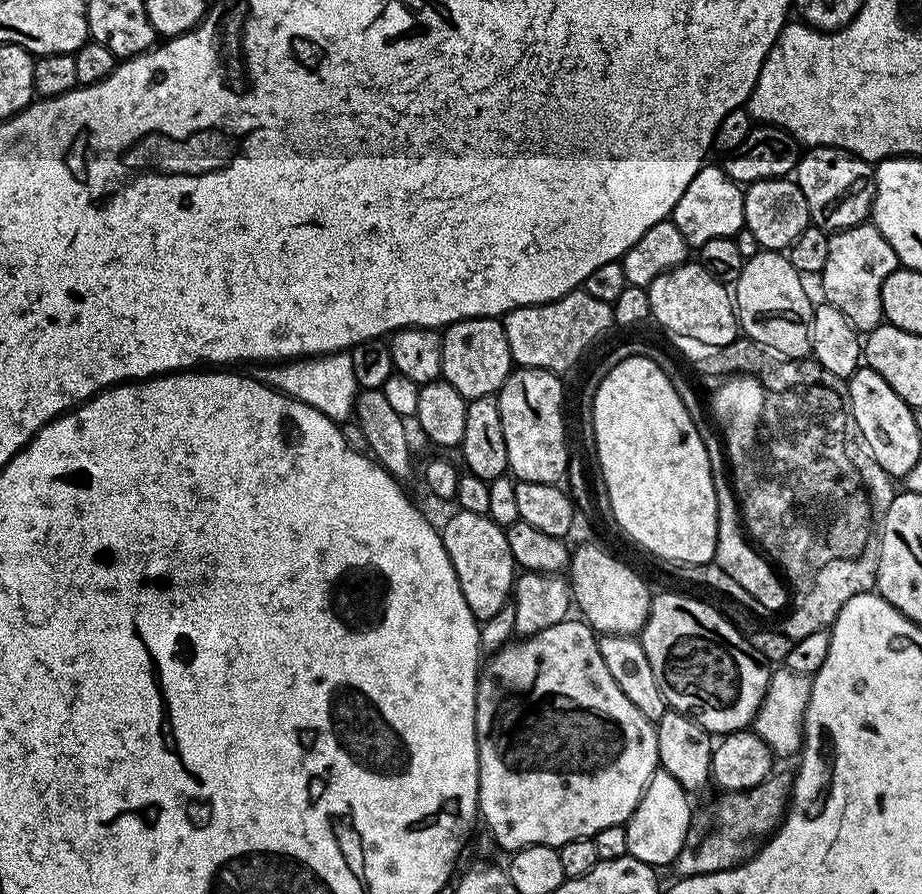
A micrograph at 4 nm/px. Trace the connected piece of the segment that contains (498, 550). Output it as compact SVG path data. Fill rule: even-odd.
M459 510L442 524L446 554L454 566L458 586L466 598L466 606L483 622L505 611L518 575L516 559L510 554L507 531L482 514L470 514Z

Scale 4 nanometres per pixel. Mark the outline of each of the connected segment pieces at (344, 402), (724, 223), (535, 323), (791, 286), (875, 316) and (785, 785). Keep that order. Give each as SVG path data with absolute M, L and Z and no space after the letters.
M347 351L260 366L255 369L254 376L283 396L294 398L306 406L314 406L314 410L326 414L326 418L331 420L344 422L353 415L358 385L354 378L354 362Z
M705 163L698 174L690 178L690 186L682 190L682 198L678 198L670 218L674 226L682 230L682 238L686 238L689 246L696 250L710 242L710 238L734 238L738 230L744 227L744 193L741 185L726 175L719 163Z
M583 290L568 292L562 298L545 304L515 308L503 317L506 342L513 361L521 368L541 368L547 372L564 371L583 354L591 340L596 340L608 327L613 327L611 303L592 298Z
M761 250L747 257L742 266L742 274L734 285L734 307L738 328L751 343L762 346L774 346L790 358L804 358L812 351L812 313L814 300L808 297L804 289L805 277L788 261L787 255L780 250Z
M871 222L833 232L828 241L830 251L826 257L826 266L818 276L821 286L824 287L823 299L842 310L842 314L846 314L857 332L873 332L884 320L882 282L886 282L886 278L890 278L890 274L894 274L901 267L900 259L894 254L894 246L890 246L890 242L882 238L876 225Z
M773 774L758 786L741 792L724 792L709 808L695 813L688 828L686 842L678 854L674 871L677 877L714 874L743 864L760 851L761 844L780 827L788 810L793 777Z

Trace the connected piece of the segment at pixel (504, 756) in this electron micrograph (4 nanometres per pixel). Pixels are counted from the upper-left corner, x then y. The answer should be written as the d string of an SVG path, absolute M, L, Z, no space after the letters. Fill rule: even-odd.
M583 619L563 620L558 626L550 626L550 630L542 630L538 634L525 636L515 642L508 642L491 653L479 669L476 681L476 745L480 751L478 816L482 824L484 820L489 834L496 839L497 846L505 848L505 853L508 854L535 844L545 844L559 849L560 845L566 842L596 836L598 830L606 830L606 826L627 825L660 762L656 724L648 720L646 714L640 713L631 704L630 698L626 698L626 694L622 694L622 689L618 687L618 682L614 682L610 670L606 670L602 654L598 654L597 633L585 624Z

